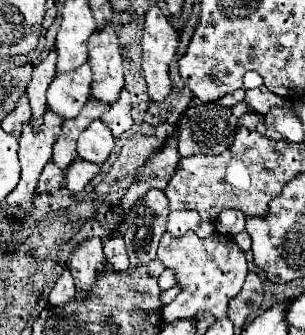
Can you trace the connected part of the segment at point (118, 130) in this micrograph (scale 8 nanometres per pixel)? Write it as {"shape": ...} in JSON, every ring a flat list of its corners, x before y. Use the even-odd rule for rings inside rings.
{"shape":[[124,88,120,92,118,102,114,102,110,106,110,110,100,118,102,122,106,122,110,126,110,130,114,132,114,136,120,136,124,130,128,130,132,126,132,104,130,104,130,92]]}

